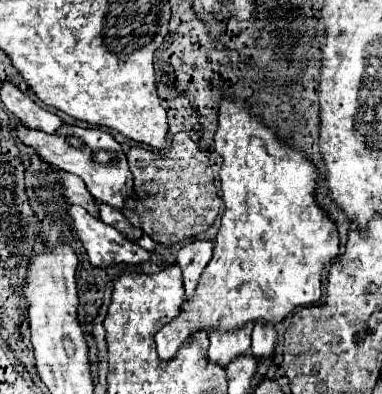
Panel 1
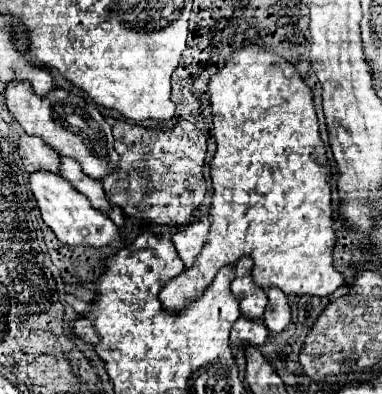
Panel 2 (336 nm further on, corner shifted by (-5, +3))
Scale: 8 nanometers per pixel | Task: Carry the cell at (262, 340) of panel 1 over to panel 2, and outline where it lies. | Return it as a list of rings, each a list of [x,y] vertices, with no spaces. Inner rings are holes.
[[[269,288],[267,296],[269,296],[269,304],[265,308],[263,322],[269,328],[269,332],[277,334],[277,332],[281,332],[289,324],[291,308],[289,308],[287,296],[279,288]]]

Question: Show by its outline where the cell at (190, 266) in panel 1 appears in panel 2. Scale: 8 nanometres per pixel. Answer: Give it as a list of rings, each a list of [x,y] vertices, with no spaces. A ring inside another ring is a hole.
[[[201,216],[201,218],[195,218],[191,224],[187,224],[185,228],[181,228],[179,232],[173,234],[173,238],[171,238],[173,246],[175,246],[177,254],[183,258],[187,268],[199,256],[201,246],[207,238],[207,232],[209,232],[209,220],[207,220],[207,216]]]

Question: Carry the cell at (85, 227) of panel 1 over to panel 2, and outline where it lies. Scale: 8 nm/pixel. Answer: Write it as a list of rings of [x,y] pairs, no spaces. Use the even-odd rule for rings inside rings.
[[[41,170],[33,172],[33,174],[29,174],[29,186],[31,186],[31,192],[37,200],[43,222],[55,232],[55,236],[63,244],[89,244],[89,246],[99,248],[99,246],[107,246],[109,242],[119,238],[119,230],[111,222],[111,218],[105,216],[103,212],[95,210],[91,206],[91,202],[59,174],[41,172]]]

